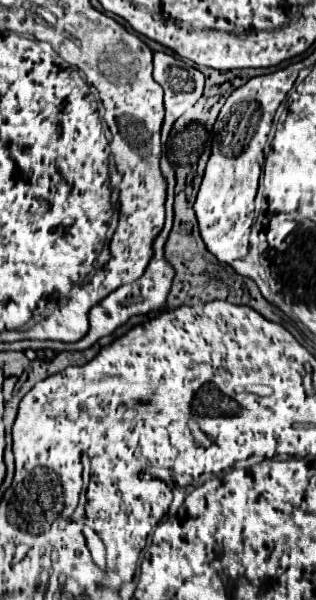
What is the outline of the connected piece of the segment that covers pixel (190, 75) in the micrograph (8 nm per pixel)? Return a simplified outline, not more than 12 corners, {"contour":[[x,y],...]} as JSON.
{"contour":[[154,52],[154,80],[164,90],[162,144],[178,116],[204,90],[188,60]]}

